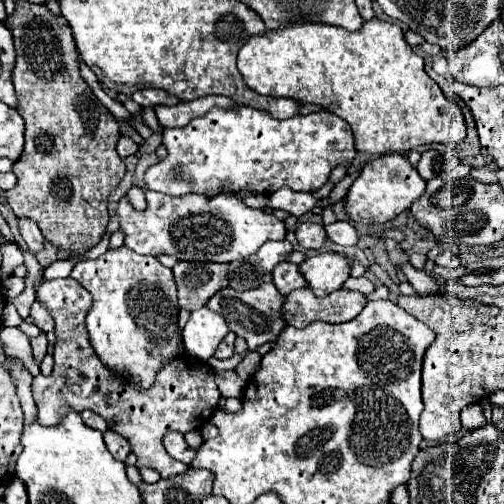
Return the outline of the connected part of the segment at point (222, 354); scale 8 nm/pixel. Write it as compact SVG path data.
M229 333L227 339L223 339L223 343L217 347L215 357L217 357L217 359L227 359L227 357L231 357L231 355L235 353L235 351L233 351L233 343L235 343L235 335Z

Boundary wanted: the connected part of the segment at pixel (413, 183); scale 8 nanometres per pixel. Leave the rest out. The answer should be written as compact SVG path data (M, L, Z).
M381 155L365 163L359 171L359 177L349 187L349 193L345 197L345 213L351 217L351 221L357 223L385 223L409 209L411 203L419 199L419 195L423 195L423 191L425 181L403 155Z

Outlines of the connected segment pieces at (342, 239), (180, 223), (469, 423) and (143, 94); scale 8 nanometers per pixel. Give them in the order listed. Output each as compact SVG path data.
M335 221L335 223L327 225L325 231L327 231L327 235L329 235L329 239L333 243L343 245L343 247L353 247L359 241L359 235L357 235L355 227L351 223L347 223L347 221Z
M147 191L145 211L135 211L127 199L121 199L117 215L121 219L121 231L125 233L125 247L143 255L167 253L179 261L231 263L235 259L247 259L257 253L265 241L283 241L287 233L283 221L279 221L273 213L251 209L235 195L225 193L209 199L199 193L171 197Z
M473 403L473 405L467 405L463 411L461 411L461 421L463 421L463 427L465 429L477 429L477 427L483 427L487 423L485 415L483 415L483 407L479 403Z
M139 89L131 95L131 99L141 107L155 107L155 105L177 105L179 99L169 95L163 89Z

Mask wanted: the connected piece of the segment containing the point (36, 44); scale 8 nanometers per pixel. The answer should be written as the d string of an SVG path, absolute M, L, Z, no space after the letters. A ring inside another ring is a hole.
M17 1L15 13L5 19L15 39L17 63L13 85L17 93L17 111L25 119L25 149L19 161L13 163L17 185L5 191L7 203L15 215L29 215L39 223L43 237L55 247L65 249L71 257L83 257L105 235L109 223L107 197L125 175L125 163L117 155L115 145L121 137L113 115L97 101L87 83L79 75L79 53L71 35L71 27L63 17L55 17L45 5Z

